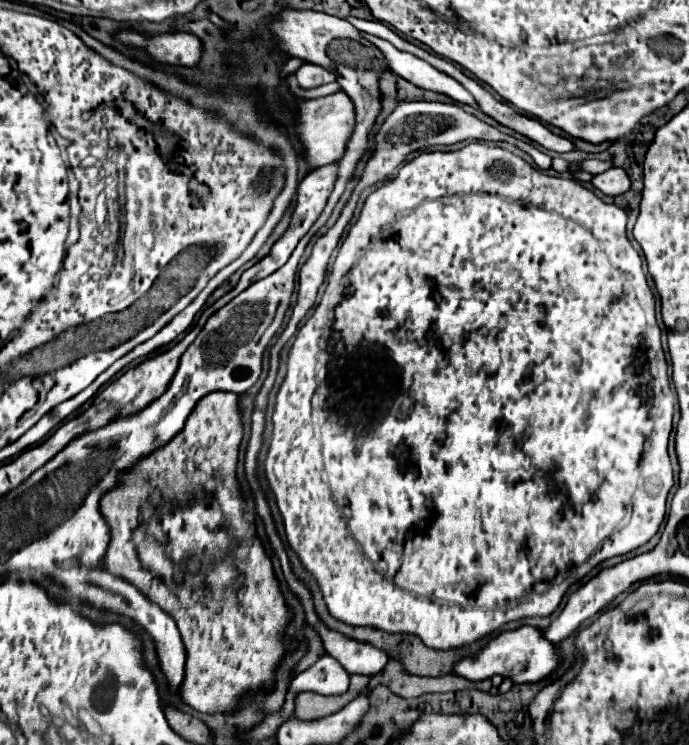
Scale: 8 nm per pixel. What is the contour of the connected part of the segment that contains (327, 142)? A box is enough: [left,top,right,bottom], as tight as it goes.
[296,90,356,168]

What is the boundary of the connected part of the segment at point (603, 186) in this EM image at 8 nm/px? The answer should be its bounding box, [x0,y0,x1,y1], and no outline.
[592,168,630,196]

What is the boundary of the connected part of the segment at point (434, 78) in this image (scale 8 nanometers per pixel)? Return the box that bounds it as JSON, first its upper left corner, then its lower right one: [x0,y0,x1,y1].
[364,34,478,108]

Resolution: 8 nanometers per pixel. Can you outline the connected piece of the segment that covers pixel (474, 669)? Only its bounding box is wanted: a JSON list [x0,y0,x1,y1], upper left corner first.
[456,626,562,684]

